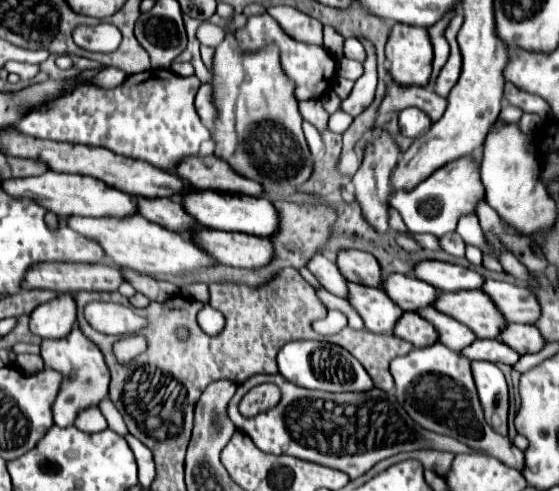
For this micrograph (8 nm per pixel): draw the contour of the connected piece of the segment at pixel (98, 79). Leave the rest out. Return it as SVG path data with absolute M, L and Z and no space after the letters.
M102 68L90 80L92 80L92 86L98 86L98 88L114 88L126 80L126 74L118 68Z

